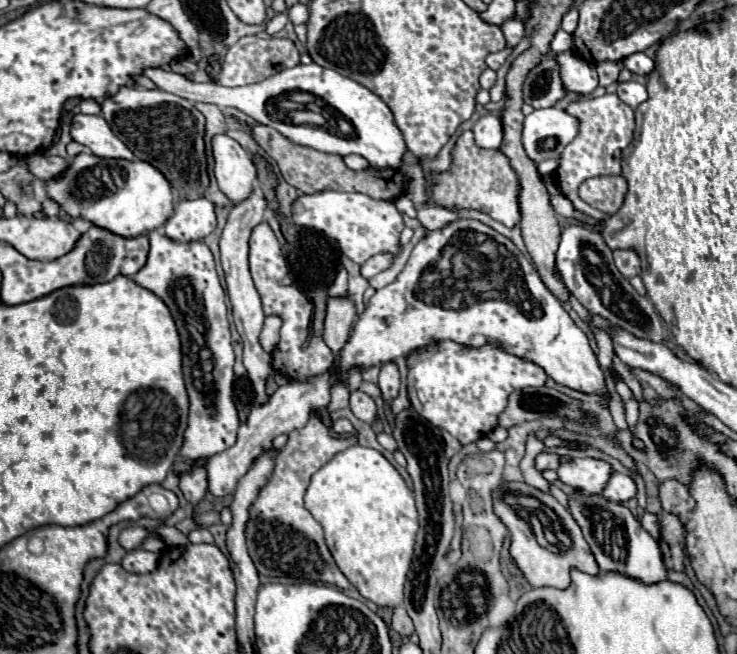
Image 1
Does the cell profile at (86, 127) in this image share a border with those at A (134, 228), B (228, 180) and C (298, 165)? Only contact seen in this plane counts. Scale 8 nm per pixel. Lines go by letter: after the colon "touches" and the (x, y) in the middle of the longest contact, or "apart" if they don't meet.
A: touches (109, 157)
B: apart
C: apart

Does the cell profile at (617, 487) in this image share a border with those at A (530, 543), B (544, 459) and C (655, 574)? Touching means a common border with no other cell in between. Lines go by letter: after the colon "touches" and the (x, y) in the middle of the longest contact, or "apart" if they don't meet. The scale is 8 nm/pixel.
A: apart
B: apart
C: touches (610, 500)

